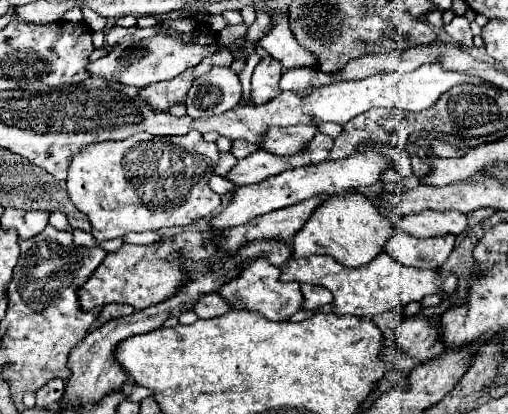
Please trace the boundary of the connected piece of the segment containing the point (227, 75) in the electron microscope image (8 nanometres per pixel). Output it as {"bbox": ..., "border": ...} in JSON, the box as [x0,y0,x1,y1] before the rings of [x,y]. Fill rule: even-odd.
{"bbox":[187,67,241,117],"border":[[[213,67],[201,79],[195,79],[193,87],[187,91],[187,115],[189,117],[209,117],[221,115],[241,99],[239,77],[229,67]]]}

